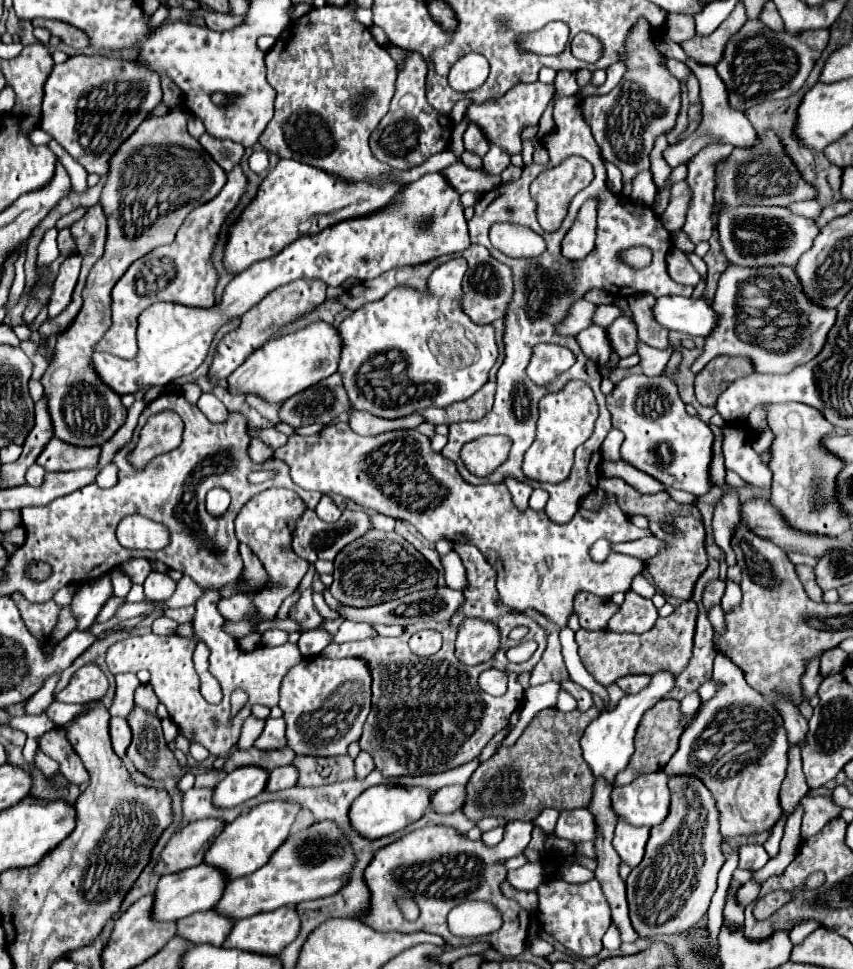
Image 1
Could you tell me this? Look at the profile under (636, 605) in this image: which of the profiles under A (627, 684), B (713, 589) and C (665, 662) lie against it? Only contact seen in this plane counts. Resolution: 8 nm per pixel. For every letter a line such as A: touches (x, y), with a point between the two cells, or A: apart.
A: apart
B: apart
C: touches (633, 632)

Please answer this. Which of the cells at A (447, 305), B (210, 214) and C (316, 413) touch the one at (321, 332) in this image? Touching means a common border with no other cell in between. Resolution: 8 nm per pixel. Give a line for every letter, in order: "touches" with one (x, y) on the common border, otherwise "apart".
A: touches (340, 348)
B: apart
C: touches (307, 387)

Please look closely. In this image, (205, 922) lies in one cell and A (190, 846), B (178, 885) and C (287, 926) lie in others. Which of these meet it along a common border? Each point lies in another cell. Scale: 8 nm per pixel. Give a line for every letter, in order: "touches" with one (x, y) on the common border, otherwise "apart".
A: apart
B: touches (194, 913)
C: touches (227, 934)

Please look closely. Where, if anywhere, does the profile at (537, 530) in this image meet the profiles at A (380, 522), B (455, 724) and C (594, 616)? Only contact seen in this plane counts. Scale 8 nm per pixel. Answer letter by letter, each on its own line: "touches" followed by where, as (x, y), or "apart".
A: touches (387, 515)
B: touches (496, 578)
C: touches (589, 592)

